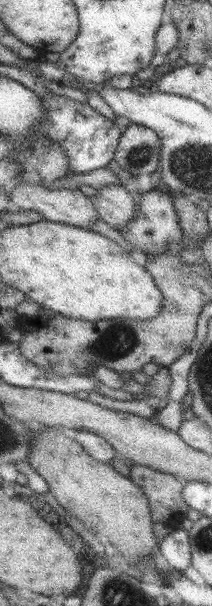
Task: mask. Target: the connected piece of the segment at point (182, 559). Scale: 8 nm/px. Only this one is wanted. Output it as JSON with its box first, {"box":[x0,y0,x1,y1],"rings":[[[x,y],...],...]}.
{"box":[158,525,191,573],"rings":[[[176,525],[172,526],[170,533],[158,542],[158,553],[166,558],[166,562],[174,570],[184,573],[191,565],[189,531],[179,529]]]}

